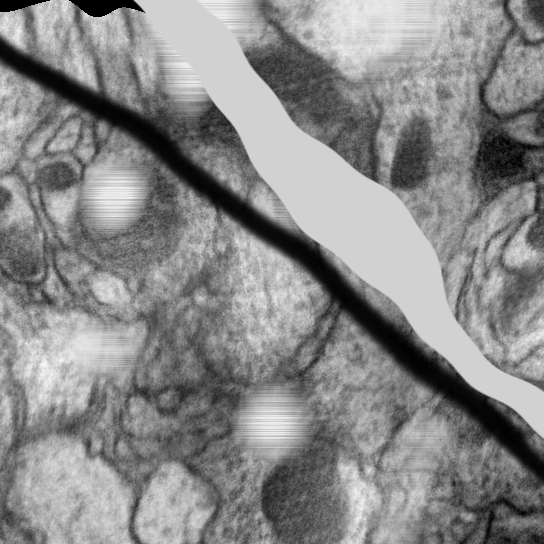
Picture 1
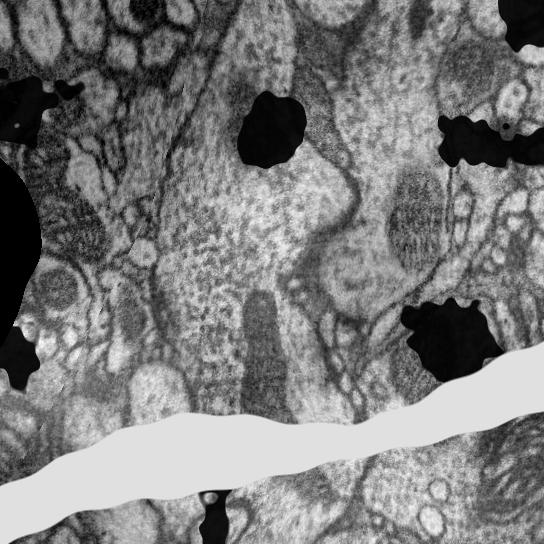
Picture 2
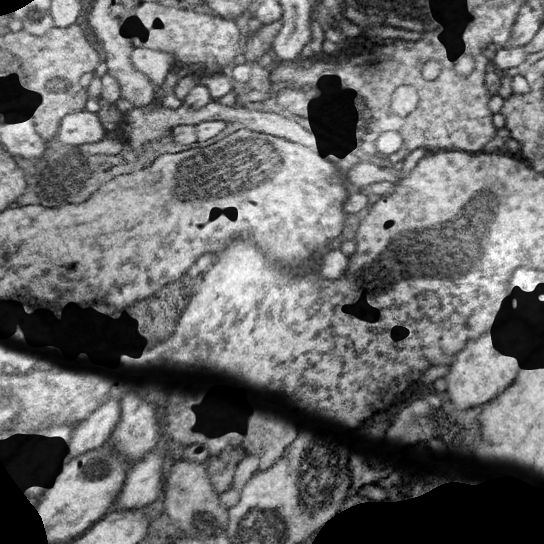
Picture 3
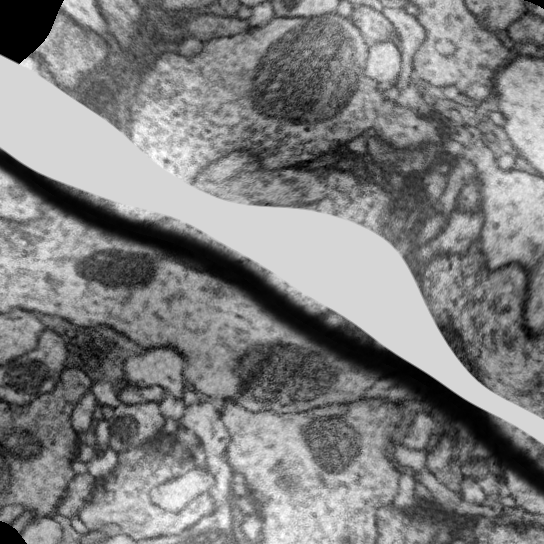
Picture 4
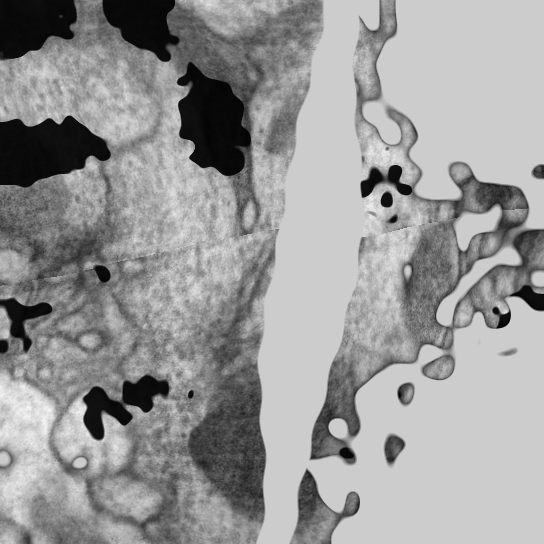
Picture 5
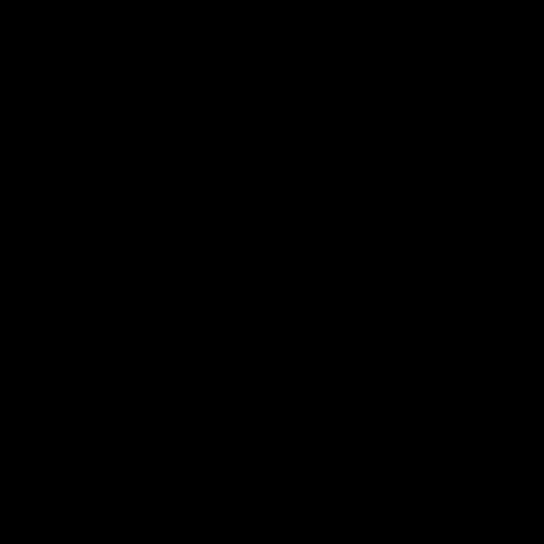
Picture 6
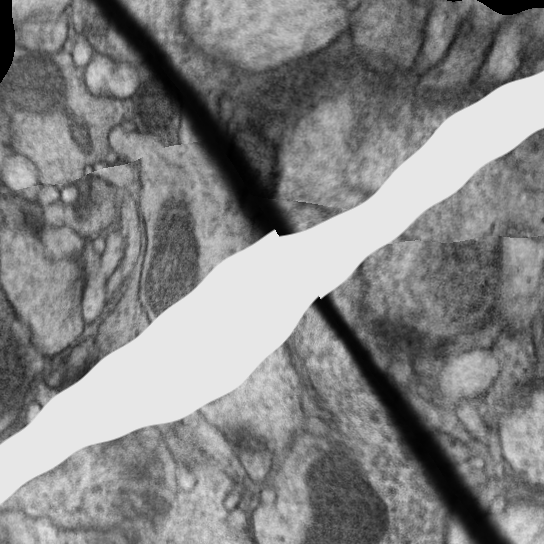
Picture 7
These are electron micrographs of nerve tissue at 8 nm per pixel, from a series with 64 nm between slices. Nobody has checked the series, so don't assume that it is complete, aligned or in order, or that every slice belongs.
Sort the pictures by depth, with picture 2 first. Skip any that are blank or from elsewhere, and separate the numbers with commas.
2, 3, 7, 5, 1, 4

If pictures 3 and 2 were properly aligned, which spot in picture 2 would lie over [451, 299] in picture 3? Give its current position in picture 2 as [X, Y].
[222, 378]

